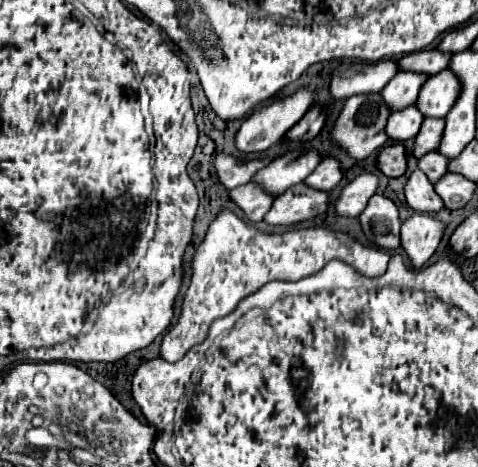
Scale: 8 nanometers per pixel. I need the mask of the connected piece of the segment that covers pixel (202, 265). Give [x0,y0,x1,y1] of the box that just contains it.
[160,210,390,362]

